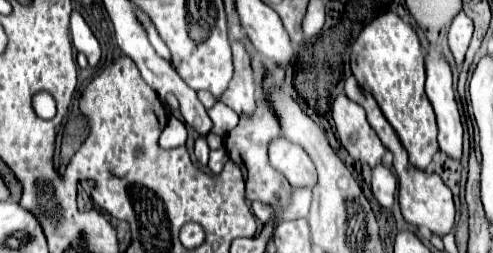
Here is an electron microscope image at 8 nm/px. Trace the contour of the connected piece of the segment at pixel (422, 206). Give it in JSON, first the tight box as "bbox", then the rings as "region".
{"bbox":[344,77,454,235],"region":[[[348,77],[346,83],[344,83],[344,93],[356,101],[358,105],[364,107],[366,115],[368,115],[368,123],[370,127],[376,131],[376,135],[380,137],[382,145],[392,151],[394,155],[394,171],[396,171],[396,177],[398,177],[398,203],[400,203],[400,209],[402,209],[402,215],[408,223],[412,225],[424,225],[428,227],[432,233],[436,235],[444,235],[452,229],[454,225],[454,201],[452,201],[452,191],[444,185],[444,181],[436,175],[436,173],[428,173],[428,171],[422,171],[418,167],[414,167],[410,161],[408,161],[408,153],[404,149],[404,145],[400,143],[396,131],[392,129],[392,125],[386,121],[386,117],[382,115],[378,103],[374,101],[374,97],[370,93],[366,93],[354,77]]]}

